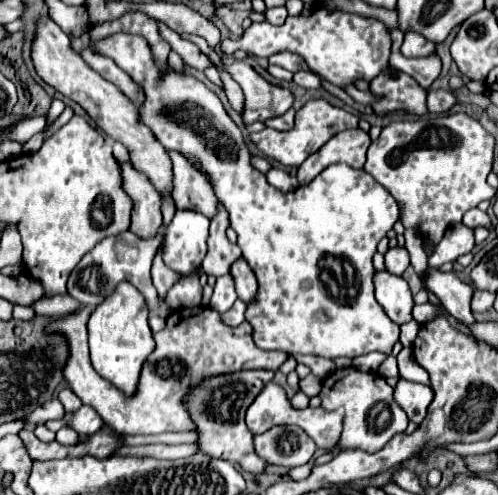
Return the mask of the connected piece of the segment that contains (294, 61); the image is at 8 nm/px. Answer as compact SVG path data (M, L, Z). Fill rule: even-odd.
M276 53L276 55L268 57L268 63L270 63L270 65L284 67L284 69L288 69L288 71L292 71L292 73L296 73L296 71L300 71L300 69L310 71L310 69L306 67L304 59L298 57L298 55L294 55L294 53Z

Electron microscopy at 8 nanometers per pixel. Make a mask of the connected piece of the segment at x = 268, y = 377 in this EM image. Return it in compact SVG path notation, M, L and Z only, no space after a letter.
M238 371L230 375L220 375L204 381L200 387L192 389L188 395L188 411L196 423L196 431L200 433L200 447L204 453L218 457L218 459L228 459L230 463L238 463L244 471L250 473L264 473L268 463L260 459L254 451L254 441L252 433L248 431L244 423L244 413L248 405L256 399L256 395L262 391L262 387L272 381L274 373L272 371Z

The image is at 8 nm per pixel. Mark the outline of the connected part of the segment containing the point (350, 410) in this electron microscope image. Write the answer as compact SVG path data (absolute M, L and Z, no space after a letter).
M352 367L338 369L336 373L328 375L322 381L322 391L318 397L322 399L320 407L326 411L334 411L338 407L344 409L344 431L338 439L338 447L342 451L346 451L346 449L380 451L380 447L384 447L384 443L388 443L388 439L406 431L408 417L394 403L392 387L378 373L362 373Z

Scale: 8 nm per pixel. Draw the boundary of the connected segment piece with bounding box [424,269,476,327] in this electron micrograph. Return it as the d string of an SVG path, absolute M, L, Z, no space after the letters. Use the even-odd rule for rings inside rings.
M428 269L424 277L424 285L438 297L444 309L454 315L464 325L474 325L476 319L472 315L472 291L474 287L462 283L454 273L442 273L438 269Z

